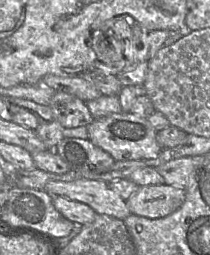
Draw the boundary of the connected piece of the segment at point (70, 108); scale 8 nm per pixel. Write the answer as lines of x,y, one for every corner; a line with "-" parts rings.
56,91
49,106
54,120
64,128
87,127
94,120
87,104
72,94

